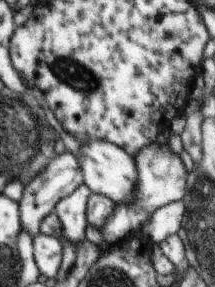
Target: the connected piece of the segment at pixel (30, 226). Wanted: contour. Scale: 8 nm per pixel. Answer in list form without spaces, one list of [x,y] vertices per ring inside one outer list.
[[[70,152],[56,155],[42,171],[24,185],[24,193],[19,202],[19,209],[22,211],[22,230],[26,230],[32,237],[39,234],[42,220],[54,211],[60,200],[70,196],[82,184],[82,170],[78,158]]]

